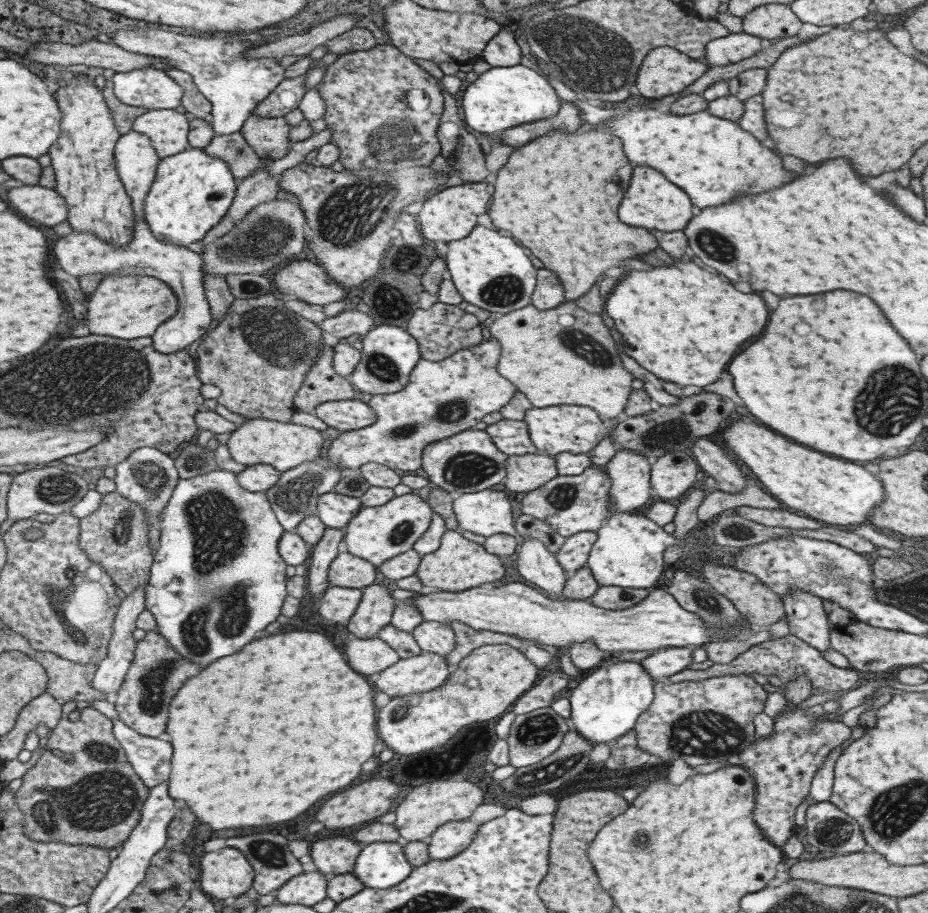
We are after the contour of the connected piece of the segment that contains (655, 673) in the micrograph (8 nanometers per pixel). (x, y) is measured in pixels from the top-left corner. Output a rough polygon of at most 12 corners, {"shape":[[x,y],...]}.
{"shape":[[669,647],[637,661],[652,680],[692,662],[687,647]]}

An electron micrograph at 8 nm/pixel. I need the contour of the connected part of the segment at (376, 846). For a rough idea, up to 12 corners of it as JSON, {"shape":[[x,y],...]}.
{"shape":[[400,840],[366,844],[351,873],[385,890],[412,869]]}

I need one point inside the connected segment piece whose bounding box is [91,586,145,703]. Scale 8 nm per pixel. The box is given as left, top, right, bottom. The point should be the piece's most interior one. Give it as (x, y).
(109, 673)

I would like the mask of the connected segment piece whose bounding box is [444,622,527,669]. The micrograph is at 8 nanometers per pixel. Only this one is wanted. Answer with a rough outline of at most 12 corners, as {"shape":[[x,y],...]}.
{"shape":[[450,623],[455,647],[444,659],[451,669],[481,646],[523,651],[520,638]]}

